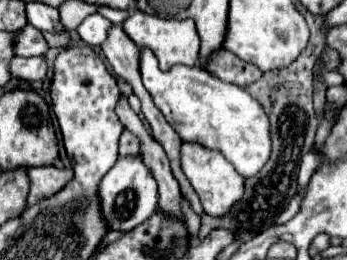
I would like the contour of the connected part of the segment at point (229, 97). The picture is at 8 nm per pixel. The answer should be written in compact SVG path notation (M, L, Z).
M140 48L140 76L154 104L182 140L220 150L244 178L254 176L270 158L272 142L268 116L258 100L254 100L244 88L222 82L198 66L190 68L178 64L168 72L162 72L150 48Z

